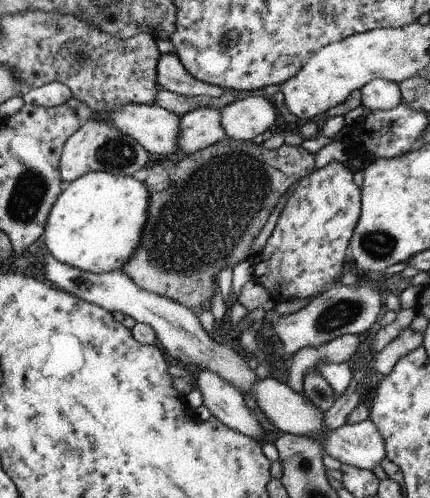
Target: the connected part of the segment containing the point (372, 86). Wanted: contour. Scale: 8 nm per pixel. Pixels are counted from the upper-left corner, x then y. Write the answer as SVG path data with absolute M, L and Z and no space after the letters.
M374 79L361 88L362 104L371 111L393 109L401 103L401 90L397 83Z

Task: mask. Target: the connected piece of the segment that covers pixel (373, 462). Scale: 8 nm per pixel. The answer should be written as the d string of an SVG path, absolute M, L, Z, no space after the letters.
M369 418L361 423L326 429L319 438L319 445L341 463L369 471L386 457L384 439Z

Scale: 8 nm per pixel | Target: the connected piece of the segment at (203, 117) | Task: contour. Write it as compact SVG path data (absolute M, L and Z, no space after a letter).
M212 107L194 109L181 118L179 152L195 153L227 136L221 123L221 110Z

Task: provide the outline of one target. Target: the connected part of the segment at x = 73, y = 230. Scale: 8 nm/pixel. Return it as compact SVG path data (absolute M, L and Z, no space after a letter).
M106 171L91 172L77 178L74 182L64 185L64 190L56 199L45 231L40 240L50 254L61 263L72 268L95 275L122 271L123 266L133 258L140 246L141 236L145 229L147 210L151 192L142 180L136 180L132 175L121 175Z

